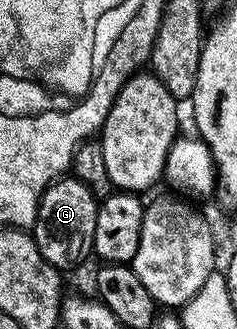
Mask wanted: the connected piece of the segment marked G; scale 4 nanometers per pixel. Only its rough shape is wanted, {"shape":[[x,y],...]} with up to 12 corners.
{"shape":[[62,175],[31,232],[58,271],[91,257],[99,198]]}

